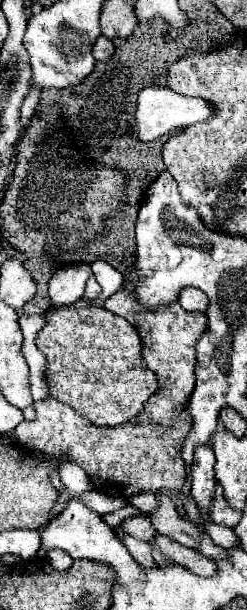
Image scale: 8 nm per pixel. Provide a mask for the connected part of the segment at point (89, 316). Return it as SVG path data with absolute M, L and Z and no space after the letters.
M73 304L51 308L47 312L45 326L37 332L37 348L47 356L47 382L51 396L63 404L75 408L81 416L89 418L95 426L119 426L135 418L151 394L159 390L157 376L151 372L141 356L139 332L121 316L95 304Z

